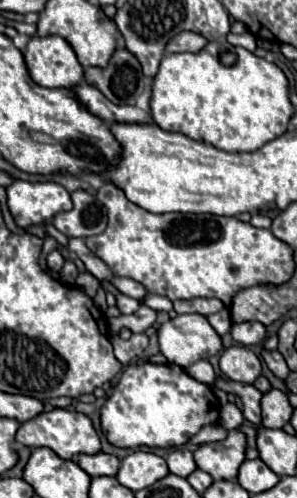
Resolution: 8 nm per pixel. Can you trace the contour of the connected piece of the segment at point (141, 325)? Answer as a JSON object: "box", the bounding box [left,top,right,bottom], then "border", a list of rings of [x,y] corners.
{"box":[109,303,155,335],"border":[[[141,303],[141,307],[133,315],[121,315],[121,317],[115,317],[115,319],[109,319],[109,331],[113,335],[117,335],[121,327],[127,327],[133,333],[141,333],[147,327],[151,327],[153,323],[155,323],[155,311]]]}

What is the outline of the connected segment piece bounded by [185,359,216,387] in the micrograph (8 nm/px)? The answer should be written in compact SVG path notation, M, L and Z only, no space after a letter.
M205 359L197 361L197 363L193 363L191 367L187 367L185 371L187 371L193 379L197 379L197 381L201 381L201 383L205 383L205 381L207 381L207 385L211 385L211 387L213 387L211 379L216 379L216 374L208 360Z

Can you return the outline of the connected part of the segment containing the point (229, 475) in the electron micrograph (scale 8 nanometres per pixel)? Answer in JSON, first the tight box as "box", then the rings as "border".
{"box":[193,429,245,481],"border":[[[233,429],[223,441],[199,445],[193,455],[197,467],[213,479],[231,481],[237,477],[239,465],[245,461],[245,435]]]}

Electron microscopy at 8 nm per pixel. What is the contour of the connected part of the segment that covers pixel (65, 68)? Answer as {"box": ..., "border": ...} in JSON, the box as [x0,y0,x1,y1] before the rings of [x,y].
{"box":[23,35,83,87],"border":[[[33,35],[23,51],[27,69],[31,73],[31,79],[35,83],[39,83],[41,87],[77,87],[83,81],[83,67],[77,63],[77,57],[73,55],[73,49],[69,47],[69,43],[65,43],[65,39],[61,39],[59,35],[49,35],[49,37],[39,37]]]}

